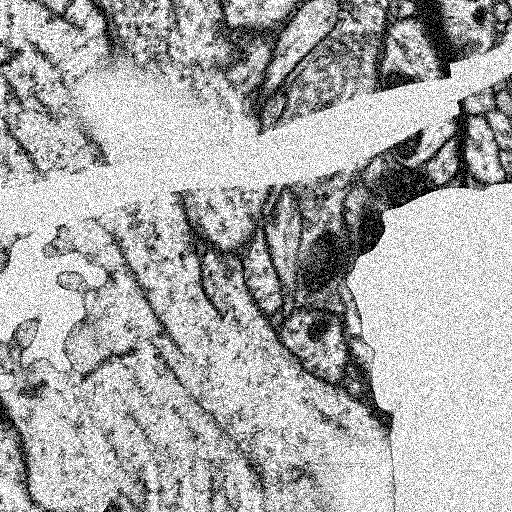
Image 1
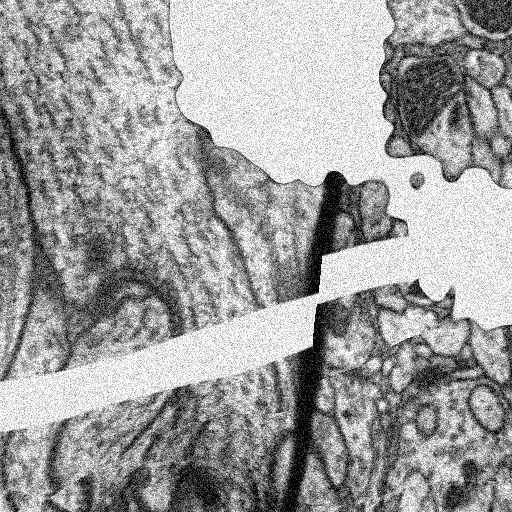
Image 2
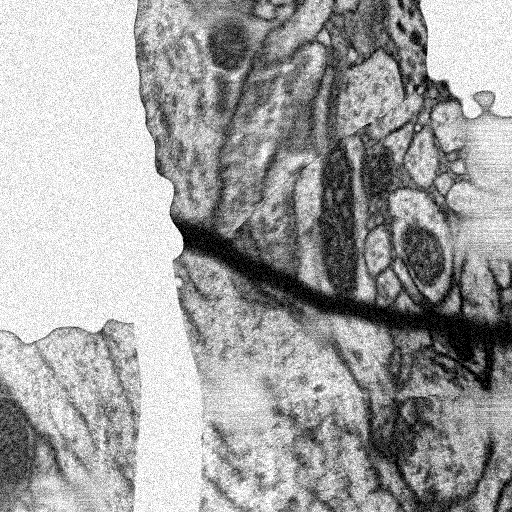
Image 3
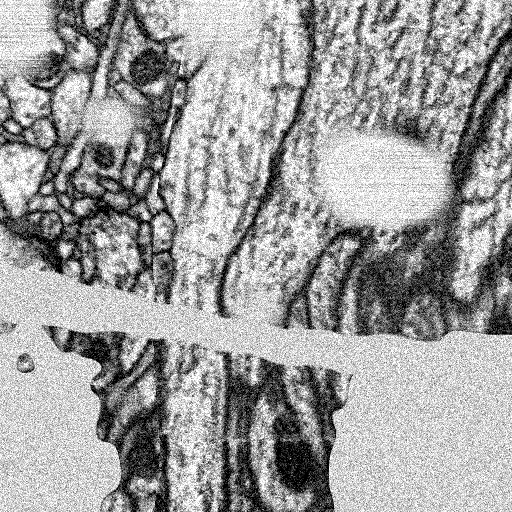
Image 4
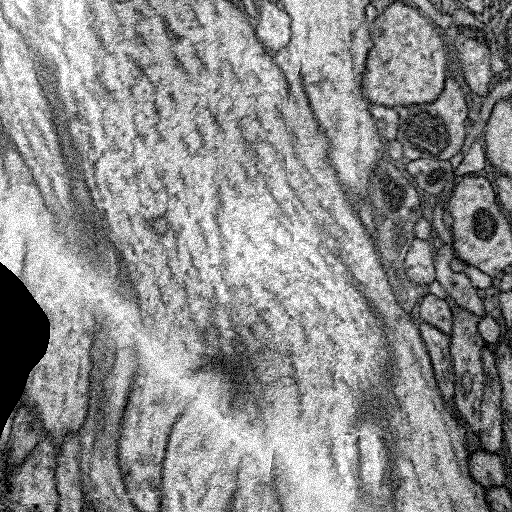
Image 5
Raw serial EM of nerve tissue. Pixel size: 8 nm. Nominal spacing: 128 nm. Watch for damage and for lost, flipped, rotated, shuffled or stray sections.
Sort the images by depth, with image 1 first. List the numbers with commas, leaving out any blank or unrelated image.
1, 3, 4, 2, 5

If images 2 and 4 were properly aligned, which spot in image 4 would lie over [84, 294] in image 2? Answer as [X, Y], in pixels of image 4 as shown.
[394, 260]

